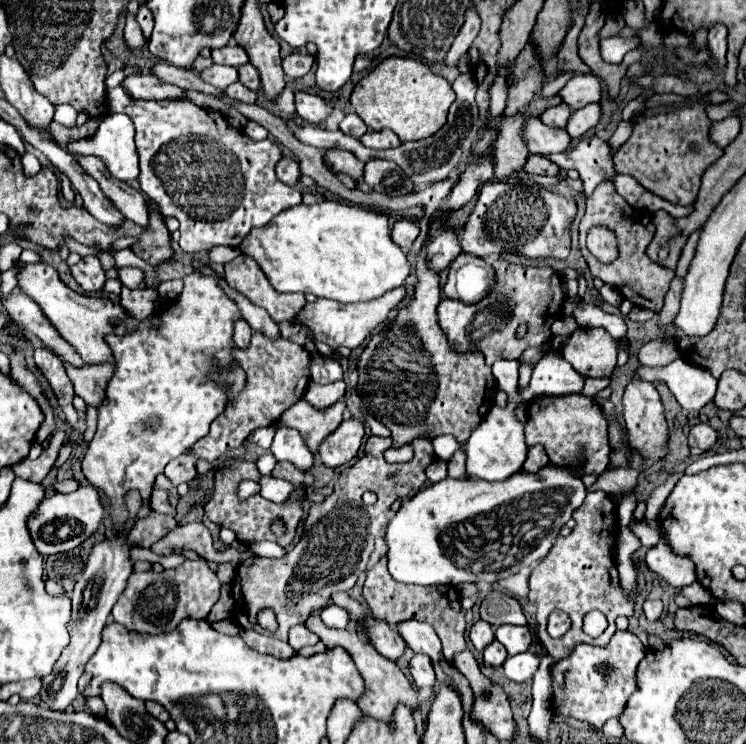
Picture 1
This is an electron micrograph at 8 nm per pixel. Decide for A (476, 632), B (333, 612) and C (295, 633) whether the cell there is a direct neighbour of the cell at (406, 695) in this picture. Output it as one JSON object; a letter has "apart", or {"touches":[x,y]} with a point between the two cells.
{"A":"apart","B":{"touches":[332,626]},"C":{"touches":[312,632]}}

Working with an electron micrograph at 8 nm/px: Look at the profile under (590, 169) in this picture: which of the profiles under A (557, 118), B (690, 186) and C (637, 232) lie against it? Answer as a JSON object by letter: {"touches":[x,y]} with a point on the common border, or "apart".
{"A":"apart","B":{"touches":[613,164]},"C":{"touches":[596,186]}}

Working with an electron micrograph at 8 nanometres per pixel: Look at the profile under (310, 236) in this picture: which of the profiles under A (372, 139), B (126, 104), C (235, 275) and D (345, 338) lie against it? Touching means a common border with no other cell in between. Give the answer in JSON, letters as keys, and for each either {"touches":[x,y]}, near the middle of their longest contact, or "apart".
{"A":"apart","B":{"touches":[268,222]},"C":{"touches":[264,273]},"D":{"touches":[362,300]}}

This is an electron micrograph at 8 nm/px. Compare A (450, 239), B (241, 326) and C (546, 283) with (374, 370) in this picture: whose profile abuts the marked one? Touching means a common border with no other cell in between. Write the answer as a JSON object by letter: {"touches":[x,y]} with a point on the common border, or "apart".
{"A":{"touches":[426,260]},"B":"apart","C":{"touches":[451,345]}}

